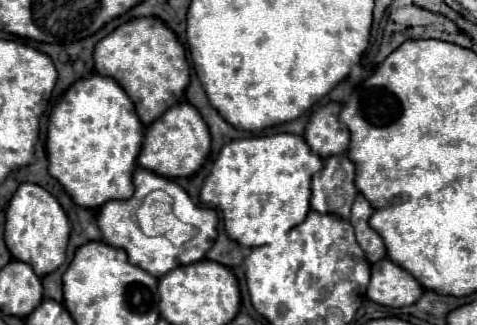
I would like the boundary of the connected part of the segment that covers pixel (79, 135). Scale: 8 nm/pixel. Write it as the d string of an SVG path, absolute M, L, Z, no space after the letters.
M93 73L85 79L75 81L49 115L49 131L47 131L49 173L65 187L71 199L81 207L99 209L105 201L129 199L135 189L131 175L137 165L141 141L143 141L143 123L139 121L133 109L133 101L129 101L127 93L121 89L121 85L117 85L117 81Z

